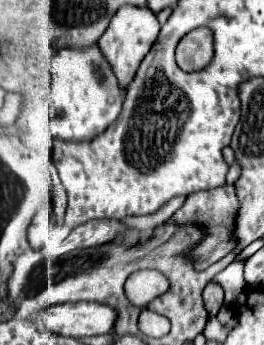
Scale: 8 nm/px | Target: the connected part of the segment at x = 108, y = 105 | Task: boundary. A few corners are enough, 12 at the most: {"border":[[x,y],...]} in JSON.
{"border":[[98,44],[56,50],[56,138],[90,140],[124,90]]}

